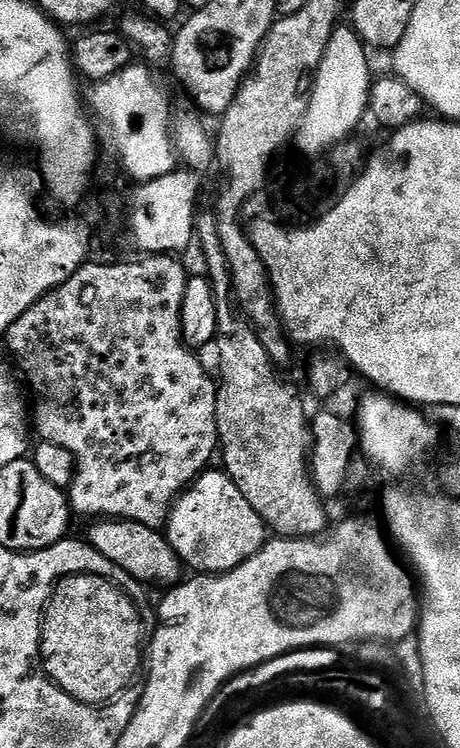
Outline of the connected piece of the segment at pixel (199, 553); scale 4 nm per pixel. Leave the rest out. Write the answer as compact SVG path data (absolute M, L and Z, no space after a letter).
M205 470L196 477L172 502L166 517L166 539L181 565L188 564L196 574L219 574L234 570L242 562L249 560L269 539L270 532L262 518L251 509L234 482L223 470Z

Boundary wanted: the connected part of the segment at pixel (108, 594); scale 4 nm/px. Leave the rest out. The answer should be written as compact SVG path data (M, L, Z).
M84 573L78 576L68 576L64 580L57 581L53 587L52 594L49 596L48 605L44 611L44 618L40 628L40 664L44 674L49 680L61 691L80 701L83 704L92 707L101 707L109 701L119 696L121 692L127 691L133 680L139 666L142 666L142 644L140 648L140 638L142 636L142 628L138 618L138 612L135 606L130 602L129 598L122 594L118 589L114 588L107 579L99 577L95 574Z

